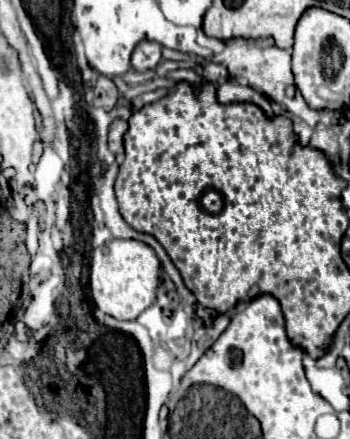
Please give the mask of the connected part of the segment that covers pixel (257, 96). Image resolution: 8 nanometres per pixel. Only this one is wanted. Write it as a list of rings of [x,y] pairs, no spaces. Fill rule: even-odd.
[[[231,81],[229,83],[223,83],[217,89],[217,99],[219,99],[219,103],[241,103],[241,101],[249,101],[249,103],[255,103],[257,107],[261,107],[267,117],[275,117],[275,113],[271,109],[271,103],[261,93],[257,93],[255,89],[249,89],[249,87],[241,87],[239,83],[231,83]]]

